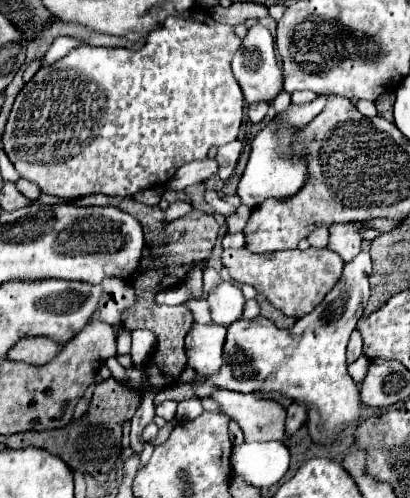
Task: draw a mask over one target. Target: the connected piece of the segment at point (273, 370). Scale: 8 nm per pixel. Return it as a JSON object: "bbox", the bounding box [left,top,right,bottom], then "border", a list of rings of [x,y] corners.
{"bbox":[194,252,372,444],"border":[[[360,252],[354,260],[344,264],[342,276],[338,284],[326,294],[324,302],[316,306],[310,314],[298,318],[294,328],[290,330],[280,330],[276,324],[272,324],[268,318],[258,316],[254,320],[238,320],[228,326],[226,334],[226,344],[224,344],[224,364],[220,368],[218,376],[212,376],[204,382],[198,382],[194,386],[194,392],[198,398],[210,398],[214,388],[222,390],[234,390],[234,392],[254,392],[254,394],[284,394],[290,396],[292,400],[304,402],[308,406],[308,428],[310,436],[314,442],[326,444],[332,438],[336,438],[348,424],[358,424],[362,402],[360,402],[360,392],[356,388],[356,382],[348,376],[346,370],[346,346],[350,340],[350,334],[356,328],[356,322],[362,318],[368,296],[370,296],[370,286],[368,286],[368,276],[372,272],[370,264],[370,254]]]}

